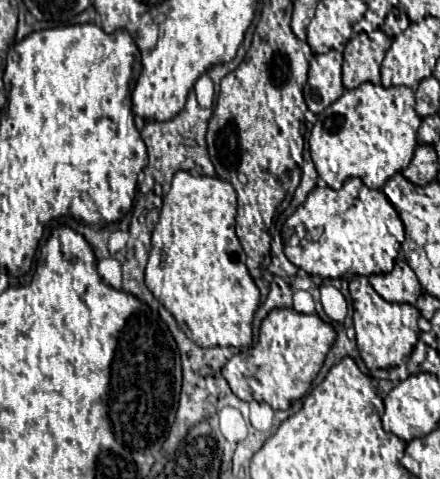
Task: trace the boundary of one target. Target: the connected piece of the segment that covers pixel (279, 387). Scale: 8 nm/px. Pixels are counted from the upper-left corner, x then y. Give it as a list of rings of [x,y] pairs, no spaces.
[[[280,308],[280,312],[270,312],[264,318],[258,342],[228,360],[222,368],[222,376],[240,400],[266,402],[274,410],[288,410],[310,390],[334,340],[336,332],[332,324],[324,322],[318,314],[300,314],[294,308]]]

